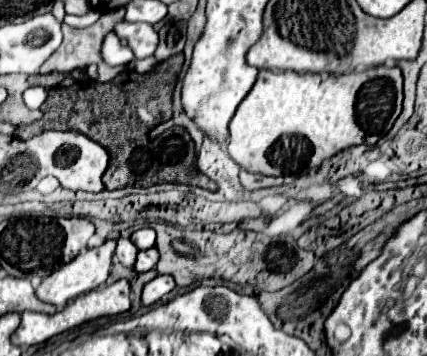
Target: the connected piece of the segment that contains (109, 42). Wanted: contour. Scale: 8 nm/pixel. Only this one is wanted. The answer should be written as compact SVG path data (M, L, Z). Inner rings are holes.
M110 33L102 45L102 59L108 65L126 65L132 63L136 57L132 55L132 49L128 45L122 45L120 39L114 33Z

